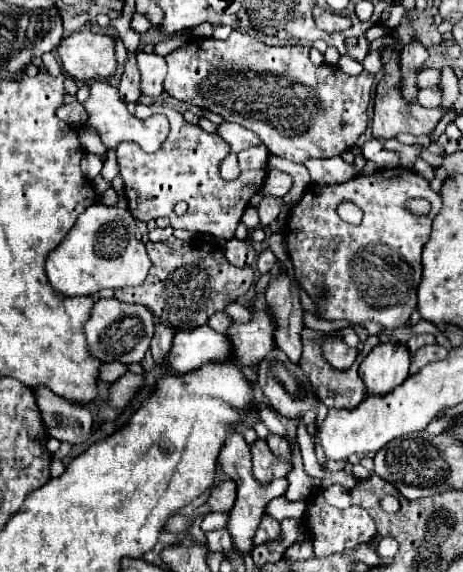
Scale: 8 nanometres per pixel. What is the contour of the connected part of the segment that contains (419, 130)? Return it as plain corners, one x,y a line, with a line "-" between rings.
390,45
382,47
382,71
384,77
378,83
376,89
376,103
374,103
374,127
372,133
376,139
384,137
396,137
398,133
410,133
410,135
428,135
442,119
443,110
440,107
427,109
420,105
408,105
404,101
404,97
400,95
400,69
398,69
398,59
396,59
396,51

